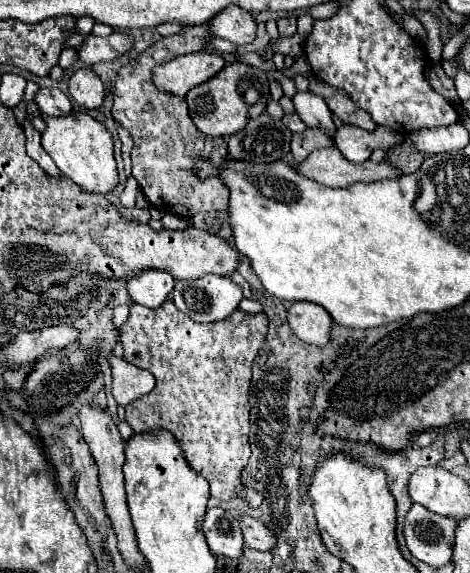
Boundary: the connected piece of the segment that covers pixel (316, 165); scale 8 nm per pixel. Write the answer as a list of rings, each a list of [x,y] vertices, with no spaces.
[[[320,148],[312,152],[308,160],[298,164],[298,170],[332,188],[344,188],[354,182],[378,182],[386,178],[390,180],[400,176],[400,170],[394,168],[390,162],[376,164],[372,160],[366,160],[362,164],[352,164],[342,156],[338,148]]]

